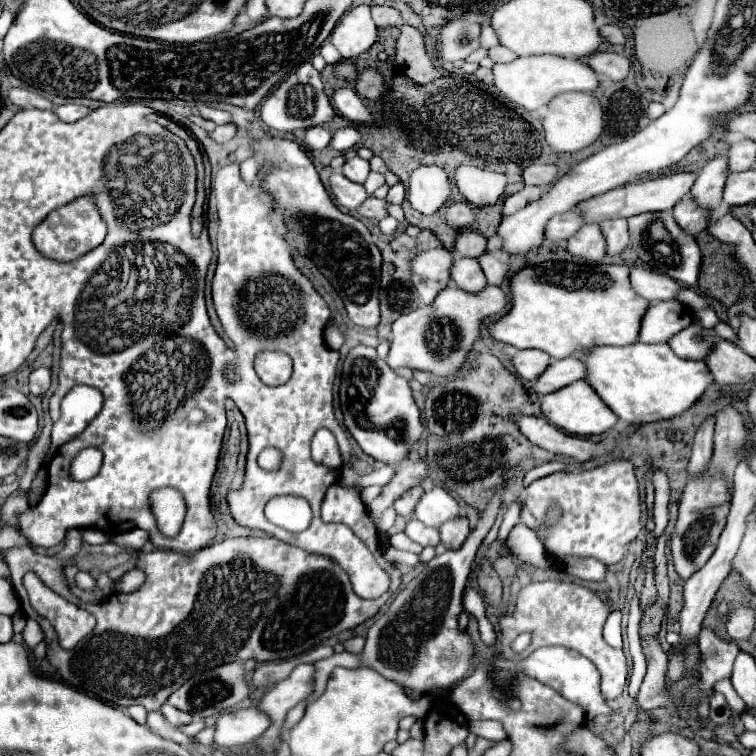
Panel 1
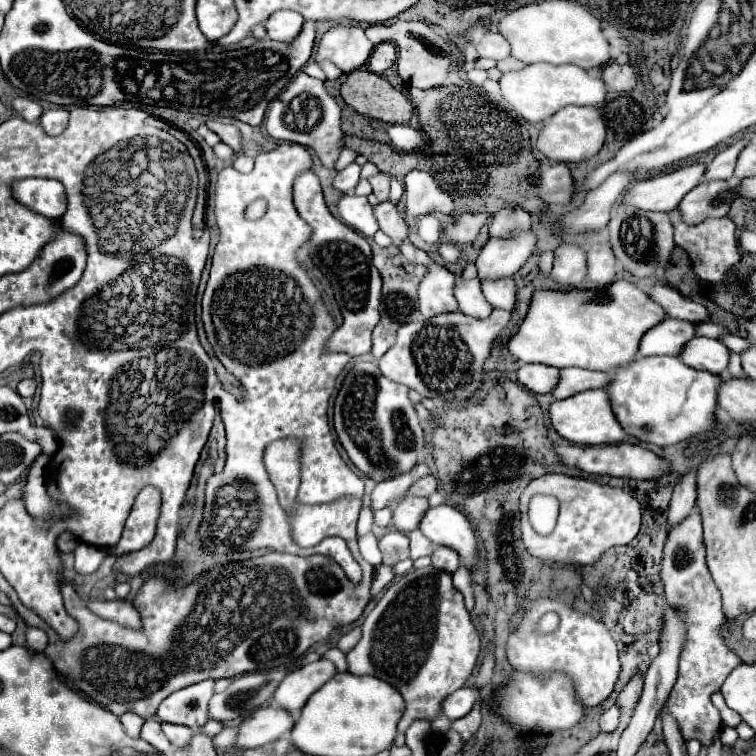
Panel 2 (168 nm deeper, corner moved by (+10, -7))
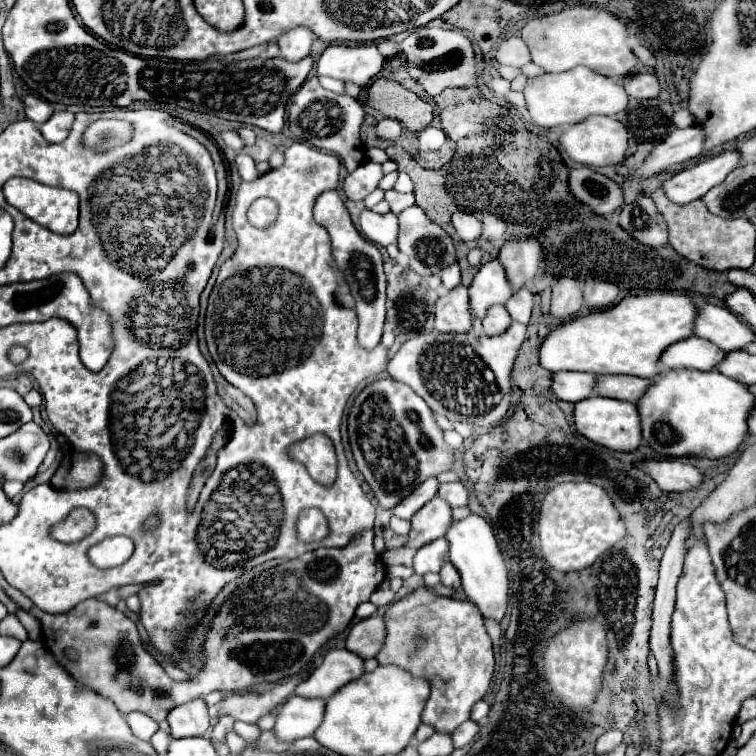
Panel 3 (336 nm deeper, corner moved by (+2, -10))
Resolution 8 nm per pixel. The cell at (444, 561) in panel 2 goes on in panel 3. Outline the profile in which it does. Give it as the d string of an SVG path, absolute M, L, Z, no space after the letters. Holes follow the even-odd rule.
M446 563L446 567L440 569L440 577L442 577L442 585L444 587L452 587L452 589L460 589L460 575L454 569L452 563Z

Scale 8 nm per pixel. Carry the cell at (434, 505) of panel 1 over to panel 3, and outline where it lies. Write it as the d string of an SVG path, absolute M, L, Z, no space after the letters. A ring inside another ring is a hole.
M468 515L466 519L452 523L446 539L450 541L450 561L462 577L462 589L466 599L476 605L482 617L500 623L508 609L510 577L490 523L480 515Z

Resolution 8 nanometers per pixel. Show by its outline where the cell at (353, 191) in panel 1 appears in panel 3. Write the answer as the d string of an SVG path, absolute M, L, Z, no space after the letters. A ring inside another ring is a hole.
M364 209L360 215L360 233L372 243L388 247L398 239L398 217L394 213L378 215L370 209Z

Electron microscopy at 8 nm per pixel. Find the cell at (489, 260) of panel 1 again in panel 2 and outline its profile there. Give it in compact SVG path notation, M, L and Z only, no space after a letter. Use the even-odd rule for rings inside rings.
M512 278L502 280L482 280L482 294L494 308L512 310L516 302L516 286Z

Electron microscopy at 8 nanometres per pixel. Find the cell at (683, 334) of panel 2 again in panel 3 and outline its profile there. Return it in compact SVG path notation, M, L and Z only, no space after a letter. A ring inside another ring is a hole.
M688 337L664 351L664 355L660 357L660 367L714 371L724 357L726 353L720 347L714 347L714 343L710 343L708 339Z

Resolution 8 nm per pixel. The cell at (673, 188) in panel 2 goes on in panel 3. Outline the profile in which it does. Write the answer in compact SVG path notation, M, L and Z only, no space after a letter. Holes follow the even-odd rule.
M724 151L720 155L714 155L690 169L684 169L676 173L672 179L668 179L662 187L666 189L668 199L672 199L678 205L686 205L690 201L700 199L722 183L726 175L740 165L740 151Z

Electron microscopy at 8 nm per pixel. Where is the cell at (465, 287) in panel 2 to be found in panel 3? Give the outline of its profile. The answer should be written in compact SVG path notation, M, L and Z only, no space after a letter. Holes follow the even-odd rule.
M494 305L494 307L490 307L486 319L482 321L482 325L484 325L484 333L490 335L490 337L500 335L502 331L506 331L506 327L508 327L510 323L512 323L512 319L510 319L506 307L502 307L502 305Z

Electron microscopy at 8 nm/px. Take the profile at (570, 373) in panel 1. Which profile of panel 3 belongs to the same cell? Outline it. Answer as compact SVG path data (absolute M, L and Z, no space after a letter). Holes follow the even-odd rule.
M606 375L606 377L598 379L594 393L602 395L602 397L612 397L612 399L636 403L646 393L648 385L650 385L650 379L642 379L642 377Z

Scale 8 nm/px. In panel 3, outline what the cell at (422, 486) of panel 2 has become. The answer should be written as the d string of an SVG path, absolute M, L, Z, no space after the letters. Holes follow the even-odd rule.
M444 483L440 485L438 495L446 499L452 507L466 507L468 505L468 489L464 483Z

